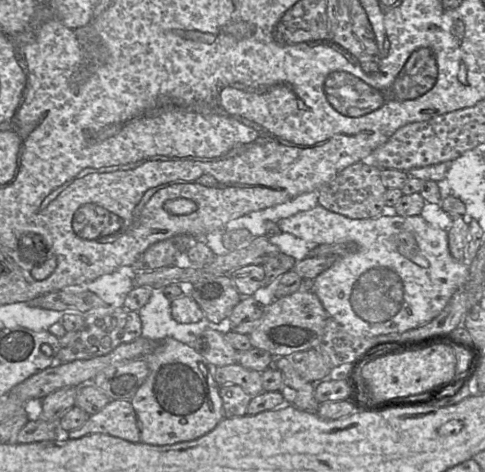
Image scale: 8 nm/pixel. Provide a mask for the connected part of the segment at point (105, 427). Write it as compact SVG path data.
M111 400L100 412L89 417L79 429L68 432L68 438L101 433L140 443L140 431L134 408L129 400Z

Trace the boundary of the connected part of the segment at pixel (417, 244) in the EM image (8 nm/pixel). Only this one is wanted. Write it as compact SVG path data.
M321 205L277 222L281 231L315 245L352 243L353 250L342 256L314 279L313 292L328 315L348 333L377 336L404 332L436 317L469 275L467 262L455 260L448 247L448 232L434 228L421 216L400 216L386 211L375 218L352 219Z

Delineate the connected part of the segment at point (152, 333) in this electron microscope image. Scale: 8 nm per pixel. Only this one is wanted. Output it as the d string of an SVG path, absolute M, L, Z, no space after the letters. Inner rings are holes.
M153 288L148 302L137 311L141 323L141 337L151 341L160 341L172 337L194 348L196 338L206 329L214 329L222 334L231 331L230 318L213 323L205 316L196 323L179 323L172 317L171 301L166 298L163 288Z

